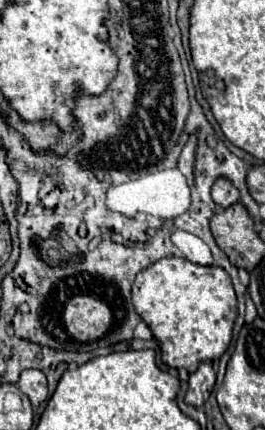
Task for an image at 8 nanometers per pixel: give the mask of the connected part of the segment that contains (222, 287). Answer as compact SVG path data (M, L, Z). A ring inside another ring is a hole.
M161 258L137 274L133 306L153 330L163 364L171 368L185 368L191 374L201 362L219 360L229 348L237 298L223 268L199 266L185 258Z

